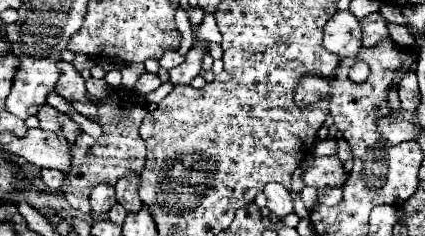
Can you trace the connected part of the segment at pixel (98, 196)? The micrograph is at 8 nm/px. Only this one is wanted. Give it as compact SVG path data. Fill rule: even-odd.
M101 184L93 188L89 196L91 209L95 213L107 213L116 203L114 186ZM111 199L111 201L107 201Z

